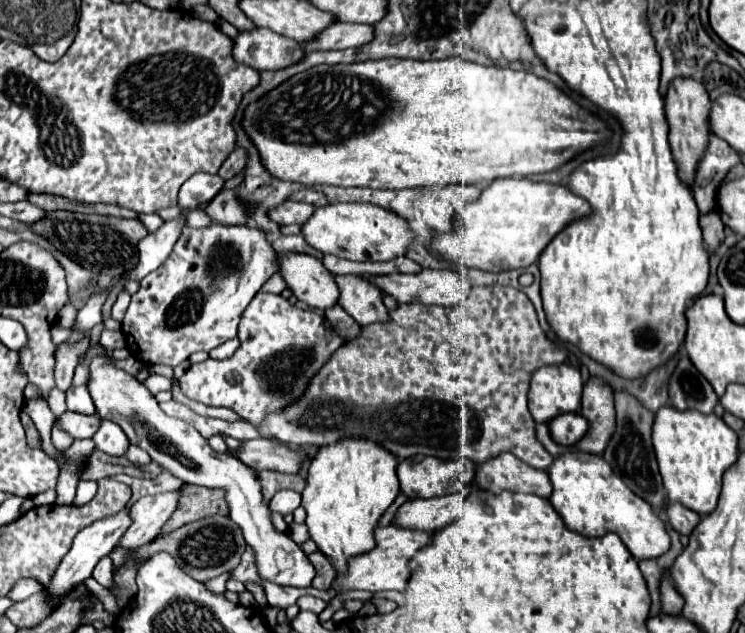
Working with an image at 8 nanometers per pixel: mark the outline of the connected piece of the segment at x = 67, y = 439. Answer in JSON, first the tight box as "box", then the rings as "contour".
{"box":[51,427,73,449],"contour":[[[53,427],[51,439],[53,439],[53,445],[55,445],[57,449],[69,449],[69,445],[73,443],[73,437],[71,437],[67,431],[63,431],[61,427],[59,427],[59,429]]]}

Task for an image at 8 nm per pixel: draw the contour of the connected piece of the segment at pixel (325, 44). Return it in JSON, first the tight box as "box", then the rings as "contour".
{"box":[303,23,375,51],"contour":[[[333,23],[327,27],[313,43],[303,45],[305,51],[317,51],[317,49],[349,49],[349,47],[363,47],[373,39],[375,31],[373,25],[365,23]]]}

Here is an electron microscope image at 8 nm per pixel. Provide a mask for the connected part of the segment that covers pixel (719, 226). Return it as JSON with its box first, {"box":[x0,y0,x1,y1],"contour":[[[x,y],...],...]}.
{"box":[699,209,723,253],"contour":[[[713,209],[705,215],[699,215],[699,225],[703,229],[703,239],[707,243],[707,249],[711,253],[719,251],[719,245],[723,245],[723,221],[721,221],[721,215],[719,215],[719,209]]]}

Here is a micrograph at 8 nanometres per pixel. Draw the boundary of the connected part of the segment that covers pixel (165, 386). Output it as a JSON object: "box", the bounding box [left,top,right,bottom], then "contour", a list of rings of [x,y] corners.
{"box":[145,375,173,395],"contour":[[[151,375],[151,377],[145,381],[145,385],[149,387],[149,391],[151,391],[153,395],[157,395],[159,391],[171,391],[173,379],[163,377],[163,375]]]}

